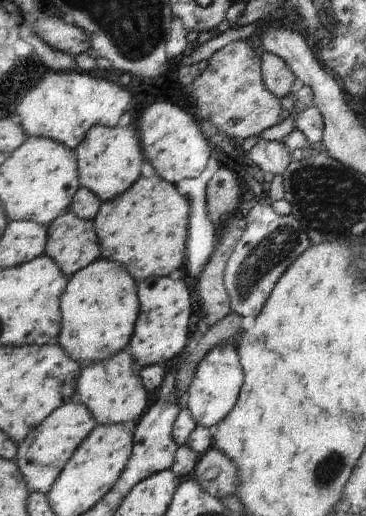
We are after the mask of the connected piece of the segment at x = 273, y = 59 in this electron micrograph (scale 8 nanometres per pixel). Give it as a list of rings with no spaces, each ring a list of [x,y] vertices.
[[[264,51],[262,54],[262,76],[267,90],[279,98],[295,94],[293,84],[297,79],[289,64],[276,54]]]

